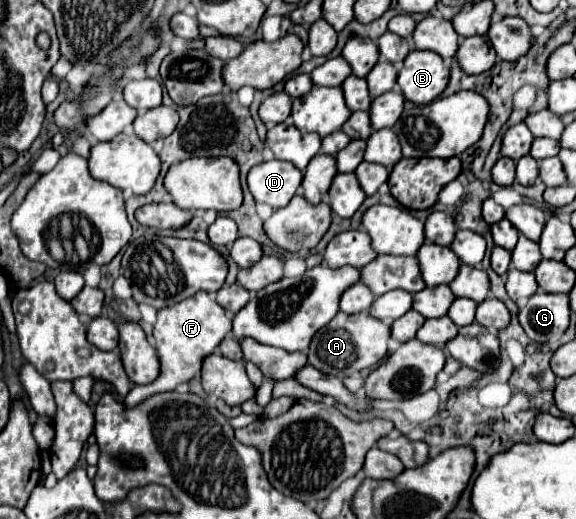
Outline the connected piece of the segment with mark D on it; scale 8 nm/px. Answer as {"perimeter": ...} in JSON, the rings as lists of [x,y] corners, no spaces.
{"perimeter":[[[271,160],[259,166],[253,166],[247,176],[249,190],[255,202],[263,202],[277,208],[283,208],[291,202],[297,188],[301,186],[303,172],[297,170],[291,162]]]}

